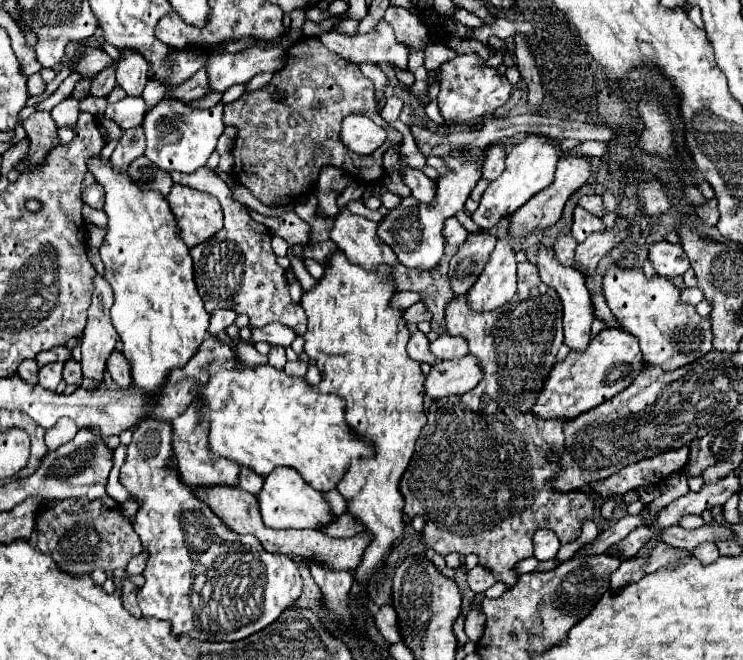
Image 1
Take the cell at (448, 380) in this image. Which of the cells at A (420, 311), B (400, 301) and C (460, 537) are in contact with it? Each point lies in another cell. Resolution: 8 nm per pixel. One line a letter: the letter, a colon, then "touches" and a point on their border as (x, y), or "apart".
A: apart
B: apart
C: touches (475, 385)

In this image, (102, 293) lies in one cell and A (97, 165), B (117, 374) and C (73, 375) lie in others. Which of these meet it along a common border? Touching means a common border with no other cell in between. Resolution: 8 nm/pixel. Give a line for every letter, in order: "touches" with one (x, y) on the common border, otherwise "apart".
A: touches (111, 306)
B: touches (107, 359)
C: touches (81, 369)

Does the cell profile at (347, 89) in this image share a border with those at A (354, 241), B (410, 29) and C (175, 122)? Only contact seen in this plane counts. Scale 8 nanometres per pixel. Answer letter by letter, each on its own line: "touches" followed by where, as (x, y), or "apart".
A: touches (361, 181)
B: apart
C: touches (222, 116)

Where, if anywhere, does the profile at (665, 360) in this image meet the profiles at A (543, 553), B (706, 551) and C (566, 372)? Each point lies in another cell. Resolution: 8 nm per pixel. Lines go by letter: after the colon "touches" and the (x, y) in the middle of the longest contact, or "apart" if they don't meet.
A: apart
B: apart
C: touches (637, 342)

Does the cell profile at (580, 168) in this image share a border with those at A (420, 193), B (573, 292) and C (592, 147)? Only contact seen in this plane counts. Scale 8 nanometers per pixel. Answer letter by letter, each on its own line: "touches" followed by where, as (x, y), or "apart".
A: apart
B: apart
C: touches (583, 154)

